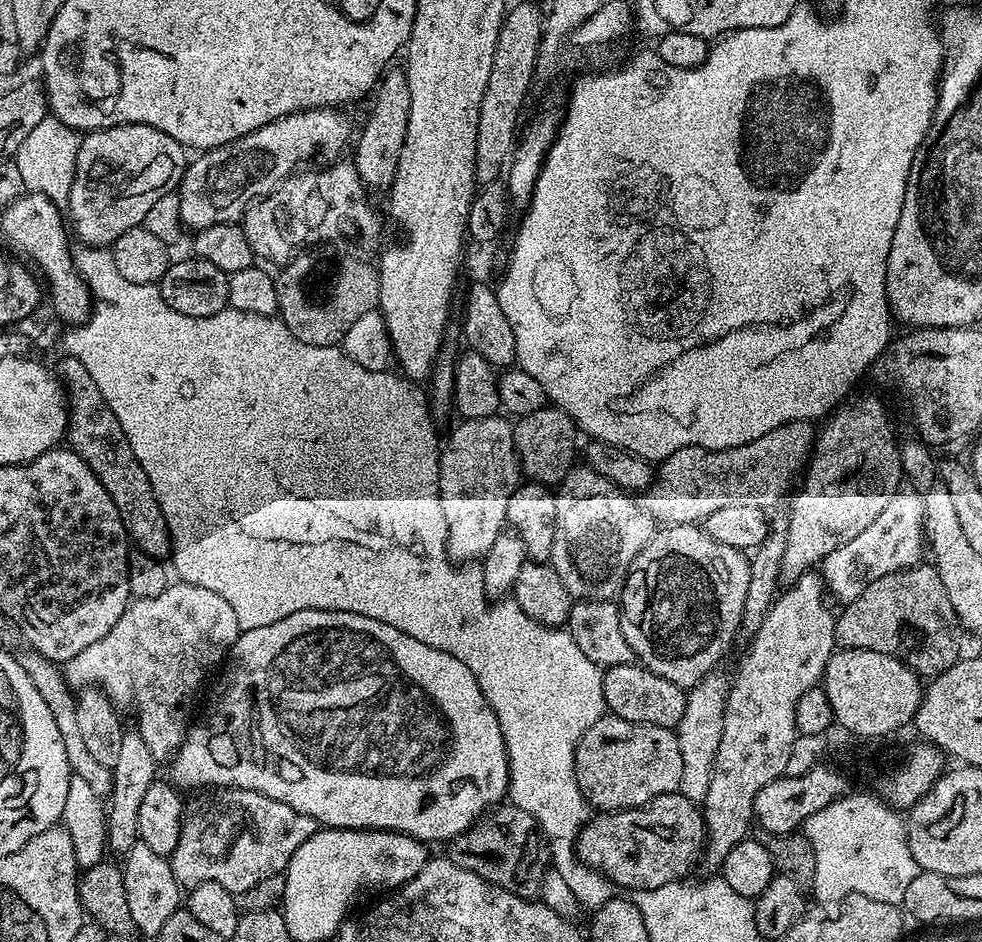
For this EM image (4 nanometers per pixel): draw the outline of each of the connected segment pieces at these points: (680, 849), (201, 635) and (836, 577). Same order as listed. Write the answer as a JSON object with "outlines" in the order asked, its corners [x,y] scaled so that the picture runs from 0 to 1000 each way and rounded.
{"outlines":[[[[691,839],[683,841],[682,843],[674,843],[670,847],[666,847],[662,851],[658,851],[654,856],[649,858],[635,858],[632,862],[611,862],[604,865],[602,869],[596,874],[592,879],[591,884],[587,887],[587,907],[590,916],[606,921],[608,926],[614,926],[617,933],[623,935],[624,939],[627,939],[630,944],[644,943],[643,945],[655,945],[658,943],[669,943],[675,938],[686,938],[698,933],[697,930],[705,920],[709,917],[709,912],[714,912],[715,906],[719,900],[719,884],[717,881],[717,863],[714,855],[710,850],[699,847]]],[[[175,618],[165,631],[161,631],[161,635],[135,636],[124,656],[120,656],[116,669],[112,669],[108,677],[100,677],[100,682],[88,686],[84,694],[75,694],[75,699],[64,702],[63,712],[75,732],[97,728],[122,754],[135,747],[138,764],[143,768],[140,769],[141,775],[145,783],[149,783],[149,792],[153,792],[160,808],[167,809],[183,795],[183,789],[191,780],[196,755],[200,752],[200,734],[216,712],[219,714],[229,704],[245,670],[242,655],[230,635],[206,622]]],[[[932,520],[914,521],[910,529],[906,529],[902,541],[898,541],[898,546],[894,546],[874,571],[862,575],[862,580],[853,580],[849,588],[839,591],[837,610],[842,627],[848,634],[851,632],[856,642],[870,639],[886,618],[938,598],[940,586],[943,586],[941,528]]]]}

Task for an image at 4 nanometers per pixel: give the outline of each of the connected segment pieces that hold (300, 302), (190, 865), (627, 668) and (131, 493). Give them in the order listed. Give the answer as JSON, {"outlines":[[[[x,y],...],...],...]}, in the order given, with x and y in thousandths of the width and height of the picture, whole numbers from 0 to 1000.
{"outlines":[[[[371,275],[368,280],[354,280],[350,285],[350,297],[346,297],[346,306],[342,306],[342,314],[338,314],[338,323],[330,323],[330,327],[318,327],[314,318],[310,318],[310,310],[305,310],[305,296],[301,289],[293,289],[293,293],[280,294],[281,326],[284,339],[310,365],[316,367],[332,367],[337,369],[349,362],[352,350],[369,338],[369,333],[384,330],[387,325],[387,290],[382,279]]],[[[221,837],[208,843],[200,843],[187,855],[187,872],[181,890],[181,898],[175,904],[173,916],[177,924],[177,932],[188,944],[195,945],[206,936],[222,936],[222,941],[230,941],[237,949],[254,947],[267,932],[284,930],[290,925],[299,911],[299,902],[308,898],[324,881],[322,869],[308,864],[291,851],[277,849],[271,843],[245,837]]],[[[651,703],[614,710],[613,737],[616,753],[622,759],[643,769],[661,769],[671,773],[687,774],[695,766],[695,757],[701,744],[698,731],[666,715]]],[[[69,376],[64,380],[66,382],[62,384],[61,391],[59,390],[59,402],[67,413],[69,427],[68,470],[73,479],[78,480],[92,495],[92,499],[96,499],[100,512],[104,512],[108,524],[112,524],[116,537],[120,537],[120,546],[124,550],[124,558],[130,565],[131,574],[142,585],[149,588],[160,592],[170,591],[175,585],[175,571],[171,568],[171,555],[167,549],[165,537],[153,516],[153,507],[149,507],[149,499],[145,499],[141,486],[136,486],[136,478],[132,478],[132,469],[116,439],[116,435],[112,435],[108,423],[104,423],[104,414],[100,414],[92,393],[88,393],[88,389],[84,389],[84,384],[78,378]]]]}

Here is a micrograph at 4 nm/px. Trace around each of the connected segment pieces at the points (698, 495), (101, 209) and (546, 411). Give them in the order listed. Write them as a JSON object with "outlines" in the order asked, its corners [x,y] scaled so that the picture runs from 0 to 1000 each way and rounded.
{"outlines":[[[[807,446],[794,454],[776,461],[776,465],[768,465],[768,469],[751,476],[726,478],[699,473],[695,478],[686,478],[686,482],[679,484],[671,494],[672,499],[670,497],[670,504],[665,508],[663,517],[651,528],[652,535],[665,552],[676,558],[717,554],[723,546],[727,546],[727,541],[736,541],[739,537],[772,537],[786,541],[802,521],[808,521],[807,513],[810,510],[812,513],[817,498],[825,487],[829,476],[827,453],[822,446]]],[[[121,132],[115,136],[100,136],[97,140],[89,141],[82,148],[77,165],[75,193],[71,197],[67,218],[67,229],[76,254],[81,254],[82,260],[104,263],[113,261],[120,252],[128,248],[128,244],[144,241],[149,227],[153,227],[153,219],[157,219],[157,214],[161,214],[161,210],[171,204],[179,204],[182,201],[187,179],[193,173],[192,167],[187,165],[187,154],[173,146],[173,142],[165,142],[165,138],[157,134]]],[[[555,431],[544,435],[544,439],[529,443],[521,450],[521,464],[531,502],[543,514],[570,515],[589,488],[587,463],[589,464],[587,448],[573,433]]]]}

